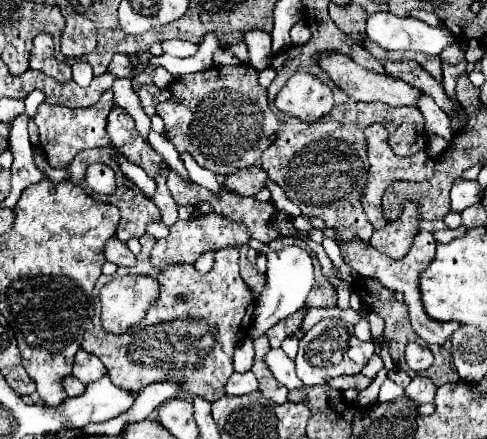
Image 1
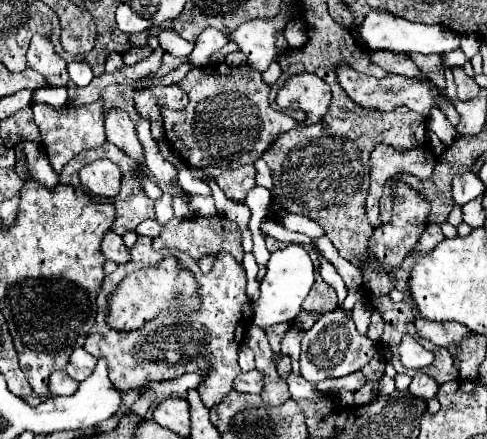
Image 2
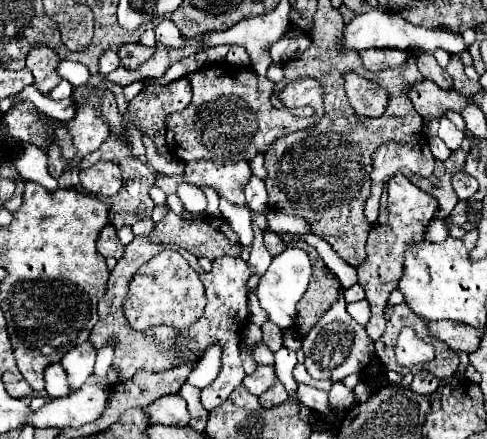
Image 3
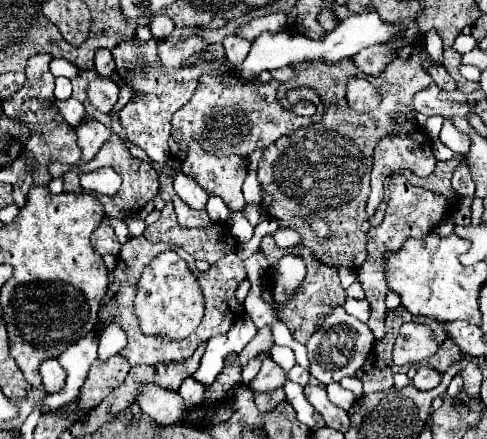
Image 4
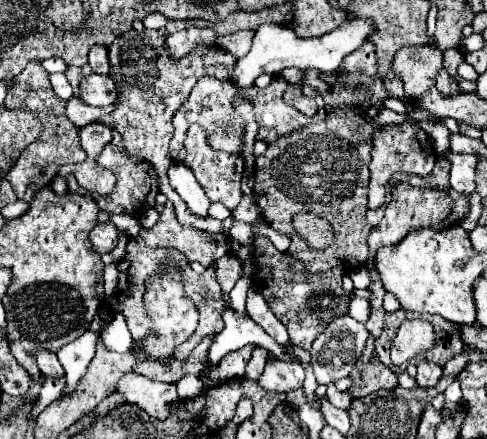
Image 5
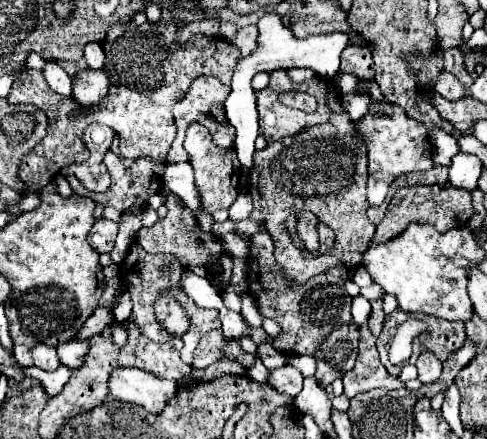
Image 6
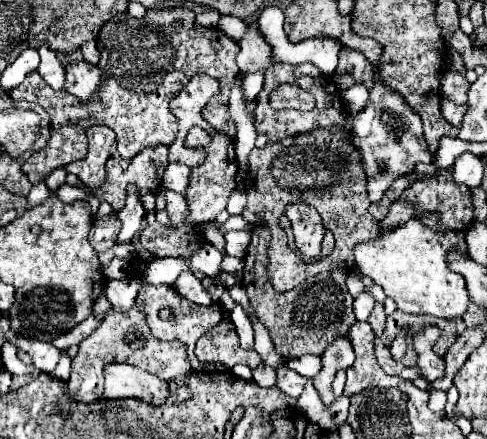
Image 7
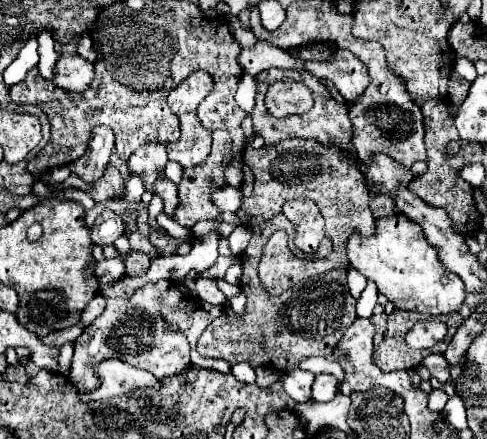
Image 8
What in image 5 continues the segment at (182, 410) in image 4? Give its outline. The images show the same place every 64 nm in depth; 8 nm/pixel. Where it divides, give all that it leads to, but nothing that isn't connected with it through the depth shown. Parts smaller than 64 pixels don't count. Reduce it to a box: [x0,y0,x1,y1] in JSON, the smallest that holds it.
[116,372,178,420]

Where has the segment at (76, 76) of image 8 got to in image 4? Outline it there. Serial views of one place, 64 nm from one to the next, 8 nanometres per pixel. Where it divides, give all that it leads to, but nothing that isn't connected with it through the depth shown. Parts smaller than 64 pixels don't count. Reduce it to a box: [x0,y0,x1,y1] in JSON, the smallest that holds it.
[88,78,118,112]

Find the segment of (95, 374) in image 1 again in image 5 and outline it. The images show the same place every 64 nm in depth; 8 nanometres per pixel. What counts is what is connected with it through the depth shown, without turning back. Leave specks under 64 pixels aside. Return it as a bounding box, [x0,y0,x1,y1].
[58,330,98,398]

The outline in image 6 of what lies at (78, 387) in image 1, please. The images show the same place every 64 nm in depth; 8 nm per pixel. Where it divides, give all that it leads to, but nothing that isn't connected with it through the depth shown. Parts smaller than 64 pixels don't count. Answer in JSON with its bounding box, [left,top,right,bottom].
[32,344,60,372]

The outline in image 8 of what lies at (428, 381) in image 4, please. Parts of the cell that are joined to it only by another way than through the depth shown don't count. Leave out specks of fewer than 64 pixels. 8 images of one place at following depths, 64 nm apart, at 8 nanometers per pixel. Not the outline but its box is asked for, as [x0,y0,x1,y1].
[420,354,450,382]

